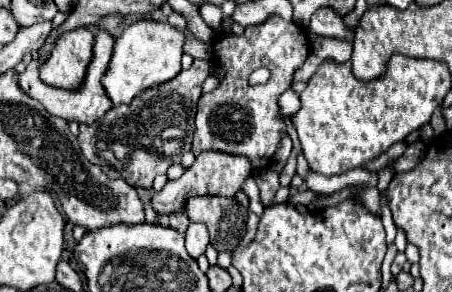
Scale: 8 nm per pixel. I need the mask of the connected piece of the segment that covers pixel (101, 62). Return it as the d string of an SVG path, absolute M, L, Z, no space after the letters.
M99 31L97 37L95 37L95 49L93 49L93 61L87 69L87 77L83 81L83 87L79 91L65 91L65 89L57 89L57 87L47 87L43 83L39 83L39 70L38 60L32 60L27 69L19 75L19 87L35 101L39 101L51 115L57 115L57 117L63 117L69 121L77 121L81 125L87 125L87 123L93 123L97 119L101 119L109 107L111 107L111 101L107 99L105 91L103 91L103 85L101 85L101 77L103 73L107 71L107 63L111 59L111 51L113 51L113 37L107 33L107 31Z

